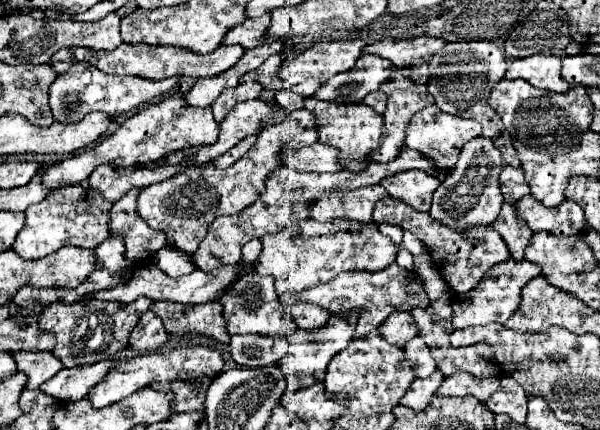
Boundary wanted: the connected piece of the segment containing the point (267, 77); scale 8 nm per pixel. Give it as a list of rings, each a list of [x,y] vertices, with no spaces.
[[[274,54],[270,56],[258,70],[252,70],[248,74],[244,74],[240,78],[240,82],[250,82],[250,80],[256,80],[264,86],[264,90],[282,90],[282,88],[288,88],[282,78],[278,76],[278,68],[282,66],[282,54]]]

